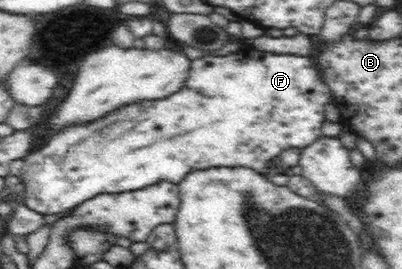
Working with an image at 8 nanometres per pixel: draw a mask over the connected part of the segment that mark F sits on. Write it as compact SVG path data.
M230 53L227 55L203 55L189 62L188 76L184 86L162 100L144 100L140 104L128 104L118 108L116 112L91 121L86 124L67 125L60 129L58 133L50 135L44 146L38 150L26 153L21 160L24 167L21 171L21 182L24 185L22 205L38 214L60 214L66 210L74 210L85 200L90 200L98 194L118 194L128 191L137 191L143 186L154 184L159 180L168 180L178 184L190 171L201 170L210 167L250 167L258 173L265 174L267 171L266 162L270 158L276 158L283 150L295 146L303 149L305 146L316 142L322 137L320 130L324 117L324 104L334 102L331 90L321 79L320 70L316 67L312 56L296 56L295 54L262 54L262 58L246 58L240 60L238 54Z

